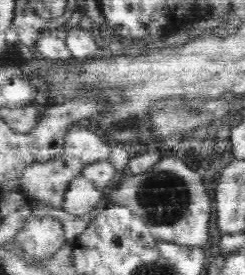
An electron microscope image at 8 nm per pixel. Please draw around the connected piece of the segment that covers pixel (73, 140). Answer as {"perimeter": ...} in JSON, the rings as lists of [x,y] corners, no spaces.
{"perimeter":[[[78,122],[74,123],[66,132],[63,154],[59,158],[49,160],[47,164],[37,162],[25,167],[18,178],[18,184],[20,184],[18,191],[28,196],[28,204],[41,203],[59,208],[65,200],[64,196],[69,188],[69,182],[77,176],[82,176],[82,170],[87,164],[107,159],[110,152],[111,143],[101,138],[95,131],[91,131],[89,127],[79,125]]]}

